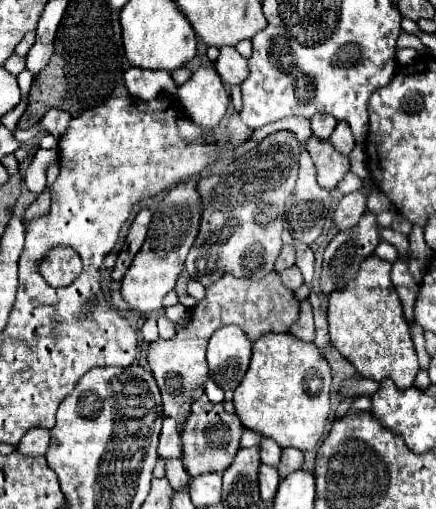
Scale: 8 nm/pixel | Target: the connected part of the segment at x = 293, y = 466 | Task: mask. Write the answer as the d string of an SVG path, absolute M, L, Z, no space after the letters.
M284 449L282 459L280 459L280 467L278 467L280 477L286 477L286 475L302 469L302 461L304 461L304 455L300 449Z

